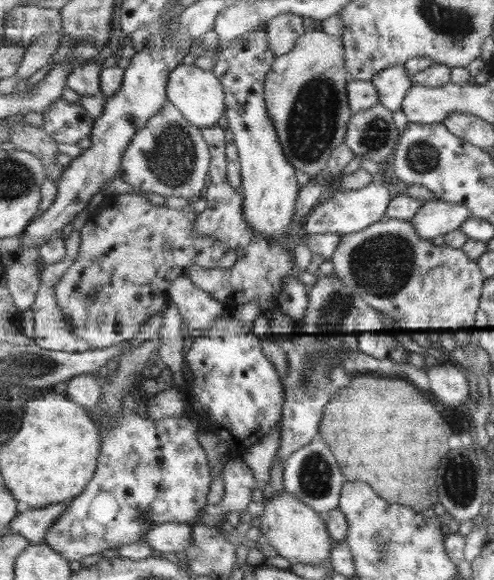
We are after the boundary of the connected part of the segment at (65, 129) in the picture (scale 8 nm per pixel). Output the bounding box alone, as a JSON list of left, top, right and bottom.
[43,99,95,144]

